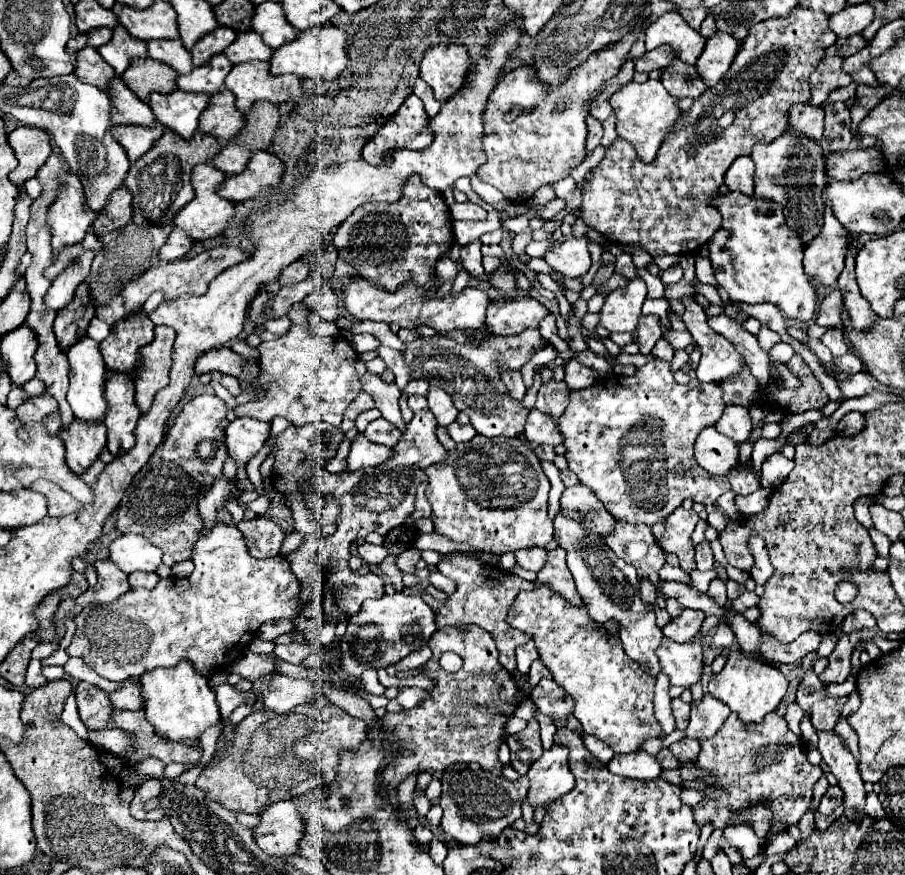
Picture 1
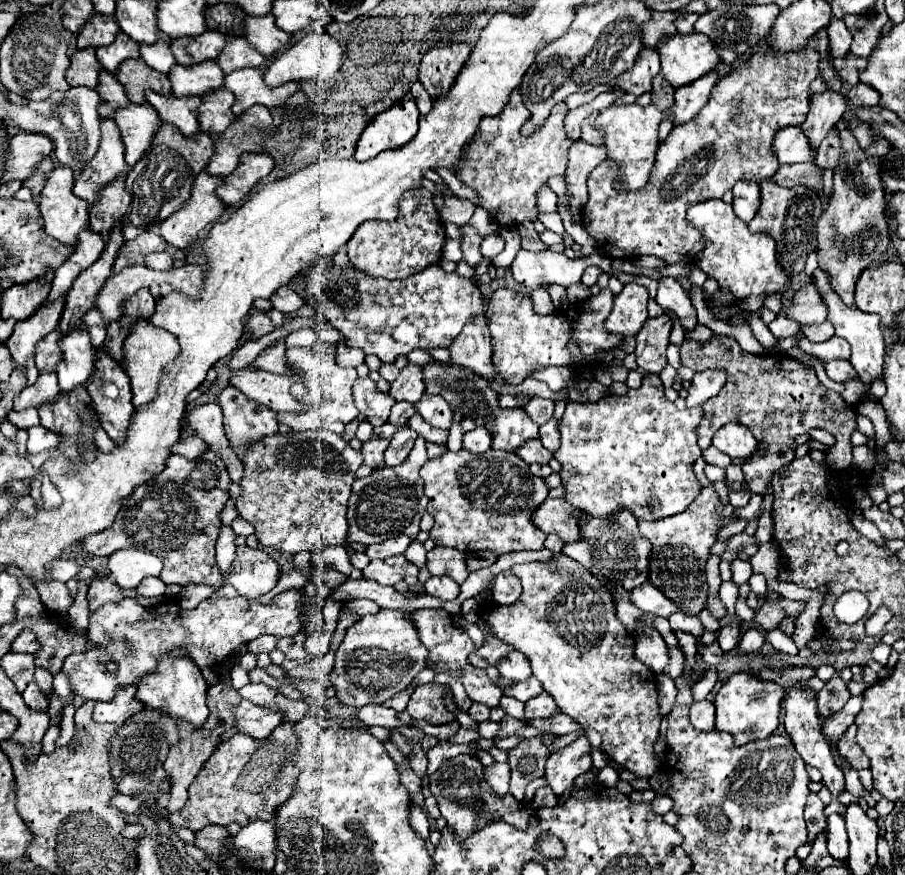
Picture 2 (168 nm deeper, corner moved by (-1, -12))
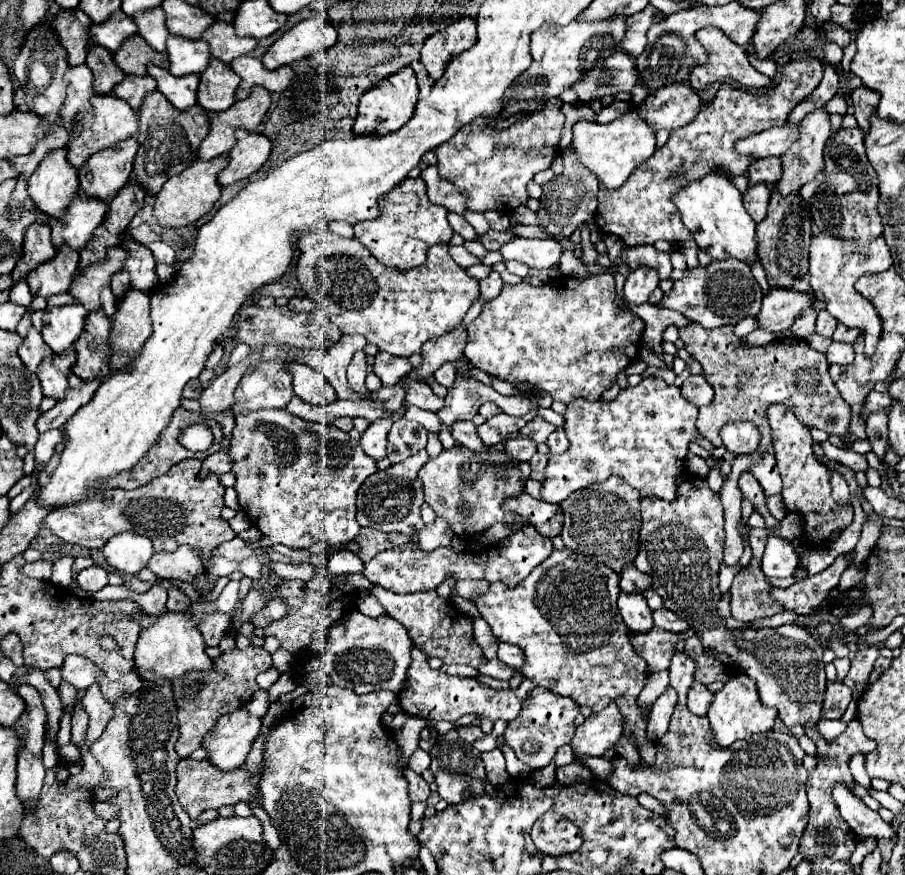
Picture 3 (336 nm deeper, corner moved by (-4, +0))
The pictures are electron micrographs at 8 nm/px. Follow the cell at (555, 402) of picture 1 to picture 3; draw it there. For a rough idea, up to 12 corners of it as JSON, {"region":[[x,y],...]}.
{"region":[[556,429],[548,437],[550,455],[560,455],[568,449],[564,429]]}

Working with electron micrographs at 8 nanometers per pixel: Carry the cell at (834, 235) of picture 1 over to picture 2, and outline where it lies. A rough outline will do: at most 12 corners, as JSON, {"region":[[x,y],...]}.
{"region":[[815,283],[803,285],[785,315],[799,325],[819,325],[827,309]]}

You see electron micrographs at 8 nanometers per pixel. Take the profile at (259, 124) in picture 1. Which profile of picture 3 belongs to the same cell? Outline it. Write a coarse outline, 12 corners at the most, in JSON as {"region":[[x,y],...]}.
{"region":[[270,93],[250,97],[210,115],[210,133],[198,149],[200,159],[228,155],[236,129],[258,131],[270,109]]}

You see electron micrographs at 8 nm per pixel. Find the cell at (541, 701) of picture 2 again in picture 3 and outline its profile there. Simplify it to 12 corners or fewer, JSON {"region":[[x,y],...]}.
{"region":[[414,647],[404,713],[454,723],[512,721],[536,687],[490,689],[428,667]]}

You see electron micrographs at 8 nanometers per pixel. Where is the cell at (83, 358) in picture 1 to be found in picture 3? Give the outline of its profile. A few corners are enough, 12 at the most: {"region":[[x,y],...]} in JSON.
{"region":[[84,305],[52,307],[42,337],[58,355],[74,351],[84,333]]}

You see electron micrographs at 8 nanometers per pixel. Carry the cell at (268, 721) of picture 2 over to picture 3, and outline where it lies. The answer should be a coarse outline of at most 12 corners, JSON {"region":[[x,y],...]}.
{"region":[[246,707],[204,739],[220,769],[240,767],[260,733]]}

